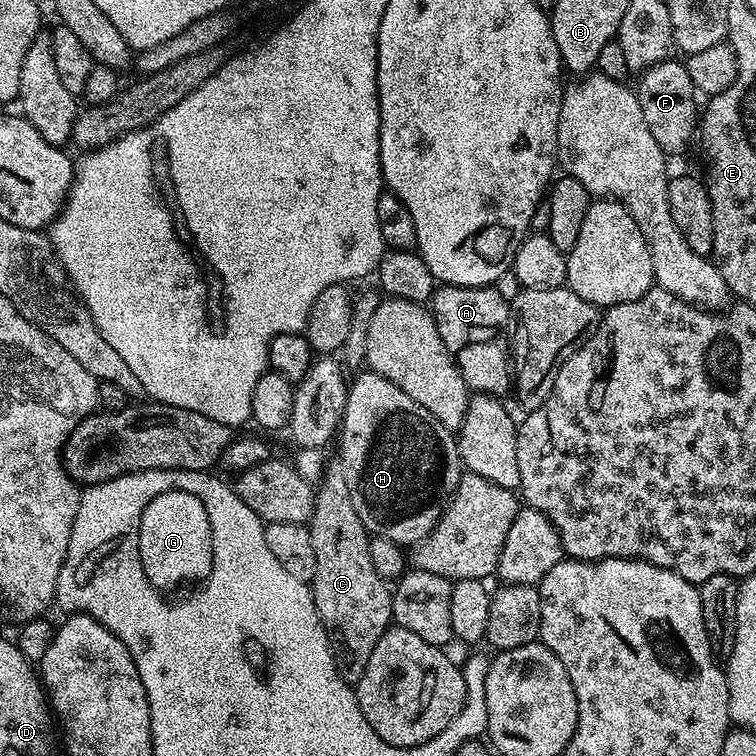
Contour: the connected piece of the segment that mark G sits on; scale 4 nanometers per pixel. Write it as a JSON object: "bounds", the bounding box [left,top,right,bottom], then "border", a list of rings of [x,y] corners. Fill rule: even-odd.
{"bounds":[138,490,212,590],"border":[[[170,490],[144,507],[138,534],[140,565],[155,588],[167,590],[191,580],[203,581],[212,572],[212,531],[208,507],[194,494]]]}

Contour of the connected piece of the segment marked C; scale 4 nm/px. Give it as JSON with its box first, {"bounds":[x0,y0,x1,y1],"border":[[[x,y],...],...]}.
{"bounds":[308,462,393,686],"border":[[[339,462],[329,463],[324,475],[315,485],[316,497],[314,510],[308,524],[310,538],[314,542],[314,578],[310,582],[314,606],[318,610],[320,620],[328,635],[328,642],[336,657],[336,666],[345,684],[355,686],[362,678],[362,670],[366,670],[366,662],[370,662],[370,654],[374,646],[378,646],[378,638],[393,623],[392,593],[384,577],[374,570],[374,562],[370,562],[370,533],[364,527],[362,518],[358,518],[358,510],[354,510],[354,502],[350,502],[350,486],[346,486],[344,466]]]}

